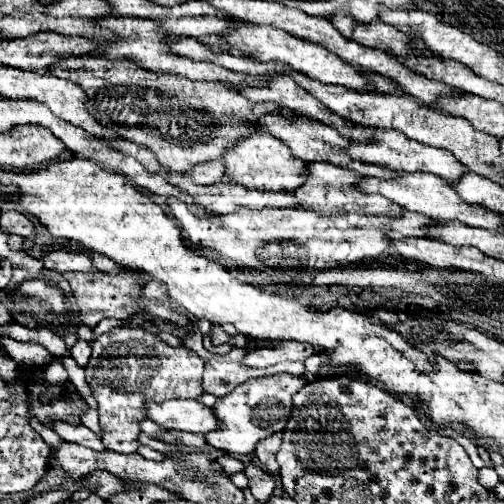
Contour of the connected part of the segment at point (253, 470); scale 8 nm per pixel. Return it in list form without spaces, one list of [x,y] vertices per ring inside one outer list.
[[[247,466],[243,472],[249,478],[249,490],[253,492],[255,500],[257,502],[267,502],[267,498],[273,496],[273,488],[275,488],[275,482],[273,482],[271,474],[267,474],[265,470],[261,470],[257,466]]]

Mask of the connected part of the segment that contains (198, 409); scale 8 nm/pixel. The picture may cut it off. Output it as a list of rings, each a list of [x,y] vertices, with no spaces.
[[[167,400],[163,404],[147,404],[147,416],[167,430],[185,430],[207,434],[221,426],[213,408],[199,400]]]

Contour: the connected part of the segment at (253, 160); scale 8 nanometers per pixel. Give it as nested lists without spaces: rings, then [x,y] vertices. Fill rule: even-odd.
[[[253,132],[251,136],[243,136],[235,140],[233,146],[225,148],[223,152],[225,162],[225,174],[229,180],[235,180],[237,184],[245,188],[255,190],[295,190],[305,182],[305,162],[299,158],[293,158],[289,148],[281,144],[271,134]]]

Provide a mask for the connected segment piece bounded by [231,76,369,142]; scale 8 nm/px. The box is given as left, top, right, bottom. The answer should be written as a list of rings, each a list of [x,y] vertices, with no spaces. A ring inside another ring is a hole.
[[[277,76],[277,78],[271,78],[265,86],[241,84],[241,86],[231,86],[231,88],[235,88],[241,96],[249,98],[251,102],[275,102],[283,106],[287,112],[293,110],[293,114],[323,122],[325,126],[337,130],[345,138],[363,140],[363,142],[369,140],[369,130],[355,128],[355,124],[349,124],[349,120],[333,114],[327,106],[321,106],[321,102],[317,102],[313,96],[301,90],[293,82],[293,78]]]

